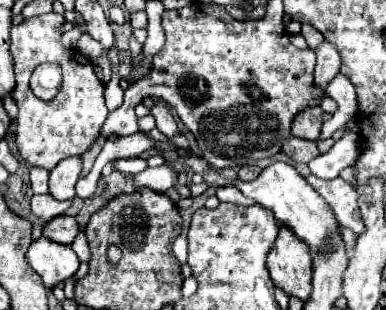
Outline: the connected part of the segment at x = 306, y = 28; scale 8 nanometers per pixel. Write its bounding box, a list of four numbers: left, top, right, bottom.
[302,24,324,50]

